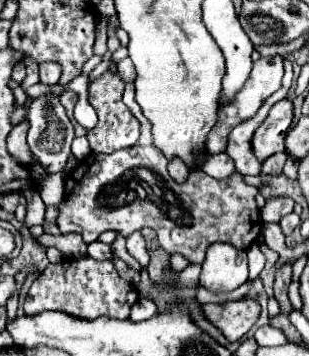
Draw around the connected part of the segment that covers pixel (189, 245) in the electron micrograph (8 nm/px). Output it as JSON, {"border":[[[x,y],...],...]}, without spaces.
{"border":[[[123,59],[119,65],[119,75],[125,83],[123,91],[123,103],[129,107],[129,111],[139,119],[141,123],[141,137],[133,147],[119,149],[109,155],[101,153],[89,153],[71,173],[65,175],[65,199],[59,203],[59,217],[57,217],[57,227],[61,233],[79,233],[85,243],[93,243],[103,231],[119,231],[123,235],[129,235],[141,227],[151,227],[157,231],[159,245],[169,253],[169,255],[183,255],[191,263],[203,263],[205,251],[211,243],[223,241],[231,243],[239,249],[247,249],[251,243],[257,241],[263,221],[259,223],[259,207],[255,203],[255,195],[259,193],[257,187],[247,185],[239,173],[233,173],[231,177],[217,181],[203,173],[201,169],[191,171],[191,183],[187,181],[185,185],[177,183],[171,179],[167,173],[167,157],[153,145],[151,139],[151,123],[147,117],[143,117],[143,111],[139,103],[135,101],[135,67],[131,65],[131,59]]]}

